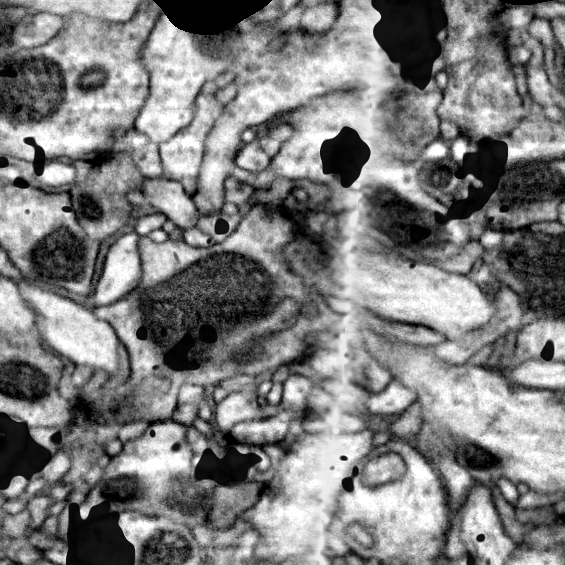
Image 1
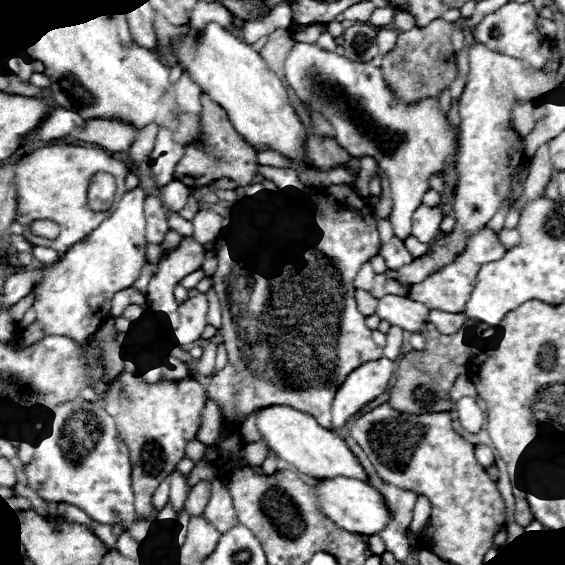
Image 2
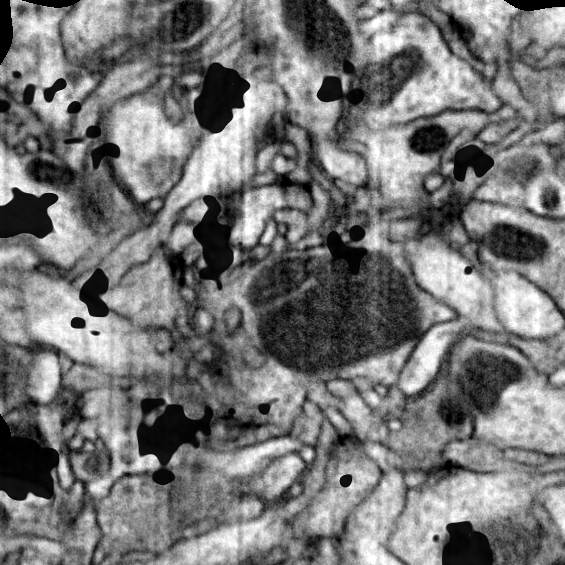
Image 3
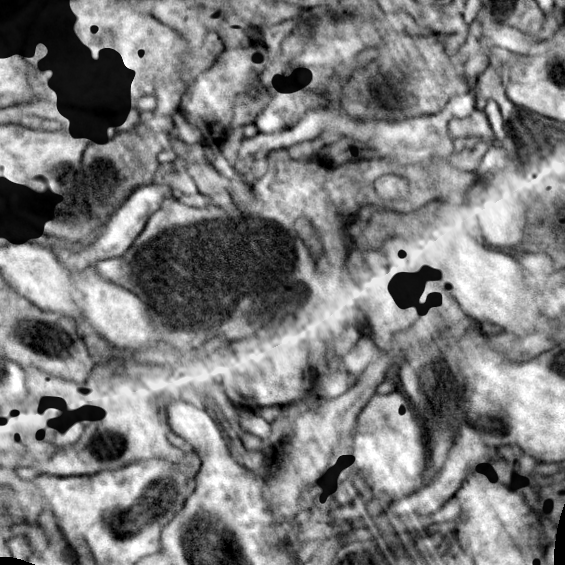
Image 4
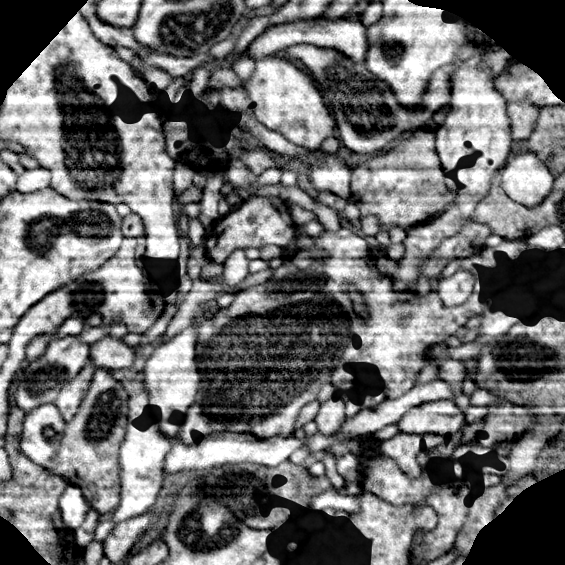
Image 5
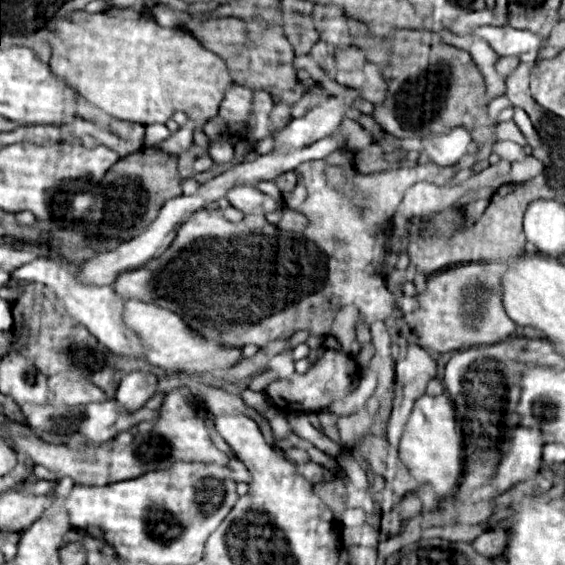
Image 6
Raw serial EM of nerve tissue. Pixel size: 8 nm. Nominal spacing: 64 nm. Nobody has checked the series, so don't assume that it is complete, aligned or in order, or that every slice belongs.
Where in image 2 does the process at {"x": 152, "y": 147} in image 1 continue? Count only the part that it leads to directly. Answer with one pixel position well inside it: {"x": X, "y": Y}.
{"x": 448, "y": 324}

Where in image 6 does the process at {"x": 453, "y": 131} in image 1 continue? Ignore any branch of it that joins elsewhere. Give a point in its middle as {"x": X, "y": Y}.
{"x": 505, "y": 65}

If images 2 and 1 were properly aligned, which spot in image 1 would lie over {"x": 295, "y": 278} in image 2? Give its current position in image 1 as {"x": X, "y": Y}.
{"x": 243, "y": 296}

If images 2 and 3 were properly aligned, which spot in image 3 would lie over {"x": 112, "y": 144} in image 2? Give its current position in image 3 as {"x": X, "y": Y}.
{"x": 116, "y": 196}

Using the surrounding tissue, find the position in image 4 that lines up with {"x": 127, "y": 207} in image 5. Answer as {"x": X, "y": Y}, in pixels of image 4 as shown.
{"x": 199, "y": 481}

